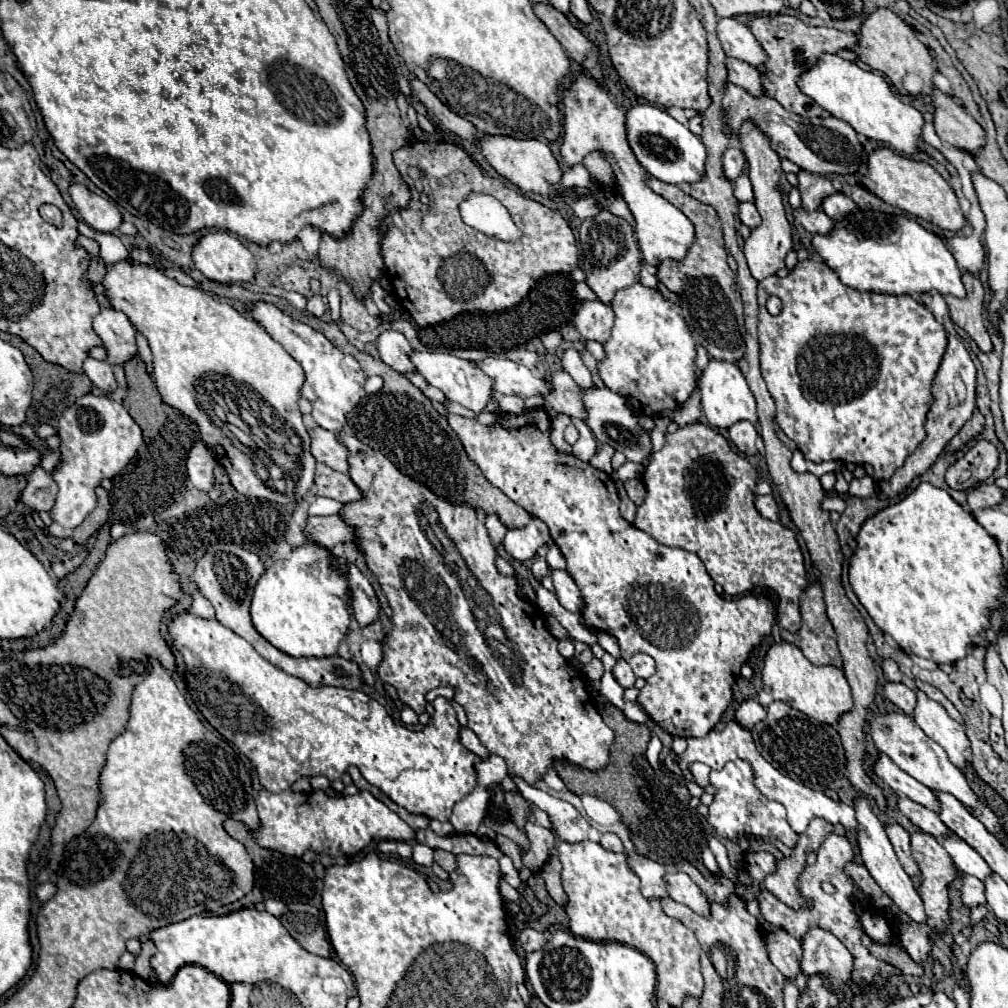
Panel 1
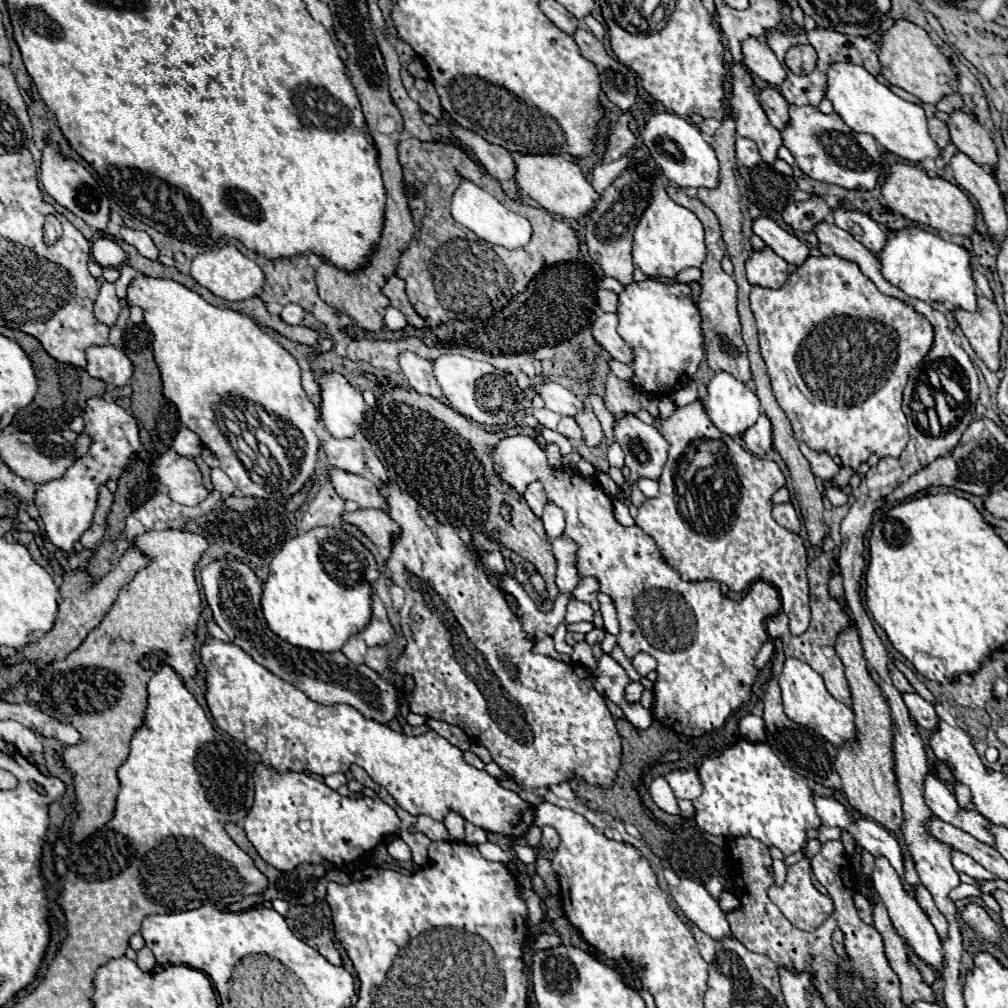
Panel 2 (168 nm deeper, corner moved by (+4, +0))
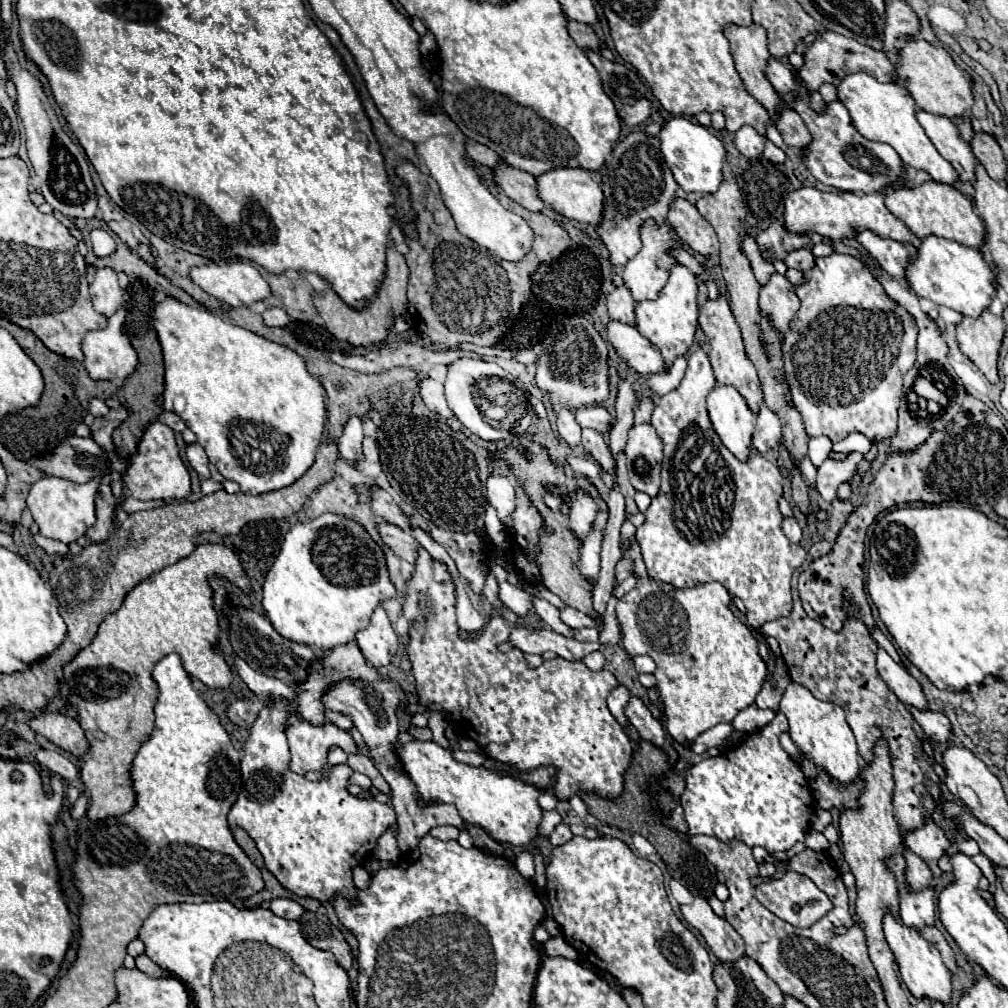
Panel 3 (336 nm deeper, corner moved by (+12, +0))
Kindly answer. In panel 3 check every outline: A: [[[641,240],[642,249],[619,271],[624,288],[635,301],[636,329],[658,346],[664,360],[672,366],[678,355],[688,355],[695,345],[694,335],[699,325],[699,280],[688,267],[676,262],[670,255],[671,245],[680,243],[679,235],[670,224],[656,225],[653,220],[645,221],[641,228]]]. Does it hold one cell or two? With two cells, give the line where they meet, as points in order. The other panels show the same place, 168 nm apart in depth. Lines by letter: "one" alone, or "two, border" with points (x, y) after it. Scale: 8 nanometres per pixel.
A: two, border (677, 262), (669, 270), (667, 281), (654, 299), (644, 299), (635, 303)

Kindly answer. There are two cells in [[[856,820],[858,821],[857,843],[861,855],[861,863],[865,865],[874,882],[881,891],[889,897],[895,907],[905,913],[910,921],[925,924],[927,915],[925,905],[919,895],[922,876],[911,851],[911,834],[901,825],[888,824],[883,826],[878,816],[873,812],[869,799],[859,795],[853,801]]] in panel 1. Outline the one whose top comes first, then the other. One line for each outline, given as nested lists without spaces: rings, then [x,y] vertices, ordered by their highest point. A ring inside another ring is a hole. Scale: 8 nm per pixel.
[[[859,795],[853,801],[855,809],[856,820],[858,821],[857,843],[861,855],[861,863],[865,865],[866,870],[869,871],[870,876],[874,882],[880,886],[881,891],[889,897],[895,907],[905,913],[910,921],[925,924],[927,922],[927,915],[925,912],[925,905],[919,895],[919,890],[916,890],[912,880],[904,872],[902,864],[896,857],[896,852],[892,848],[892,843],[885,833],[885,826],[880,822],[878,816],[873,812],[870,806],[869,799],[865,796]]]
[[[888,824],[885,826],[885,833],[892,843],[892,848],[896,852],[898,861],[902,864],[904,872],[910,877],[916,890],[920,890],[922,876],[916,860],[913,859],[911,851],[911,834],[909,834],[901,825]]]

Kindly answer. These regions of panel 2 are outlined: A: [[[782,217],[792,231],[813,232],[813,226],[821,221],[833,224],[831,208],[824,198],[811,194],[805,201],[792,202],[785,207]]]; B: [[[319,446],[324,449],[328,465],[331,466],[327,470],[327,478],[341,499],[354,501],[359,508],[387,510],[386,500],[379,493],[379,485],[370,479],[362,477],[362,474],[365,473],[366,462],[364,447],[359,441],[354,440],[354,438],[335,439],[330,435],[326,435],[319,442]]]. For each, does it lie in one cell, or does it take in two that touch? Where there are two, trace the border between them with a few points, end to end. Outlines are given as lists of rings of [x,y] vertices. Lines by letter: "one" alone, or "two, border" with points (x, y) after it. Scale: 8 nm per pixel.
A: one
B: two, border (331, 468), (337, 467), (361, 476)

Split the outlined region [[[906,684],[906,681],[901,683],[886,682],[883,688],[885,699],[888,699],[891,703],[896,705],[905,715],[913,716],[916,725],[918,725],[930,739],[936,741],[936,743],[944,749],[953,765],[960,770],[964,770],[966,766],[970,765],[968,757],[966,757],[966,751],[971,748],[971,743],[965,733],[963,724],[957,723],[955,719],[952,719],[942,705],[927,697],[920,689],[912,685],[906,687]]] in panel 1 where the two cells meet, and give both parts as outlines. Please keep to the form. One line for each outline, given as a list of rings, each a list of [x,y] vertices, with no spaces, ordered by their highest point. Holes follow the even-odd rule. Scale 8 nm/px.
[[[906,681],[901,683],[886,682],[883,688],[883,694],[896,705],[905,715],[913,716],[913,709],[916,707],[917,696],[914,687],[906,687]]]
[[[914,687],[914,692],[917,696],[916,707],[913,709],[916,725],[944,749],[955,767],[964,770],[970,765],[966,751],[971,748],[965,727],[952,719],[942,705],[927,697],[920,689]]]

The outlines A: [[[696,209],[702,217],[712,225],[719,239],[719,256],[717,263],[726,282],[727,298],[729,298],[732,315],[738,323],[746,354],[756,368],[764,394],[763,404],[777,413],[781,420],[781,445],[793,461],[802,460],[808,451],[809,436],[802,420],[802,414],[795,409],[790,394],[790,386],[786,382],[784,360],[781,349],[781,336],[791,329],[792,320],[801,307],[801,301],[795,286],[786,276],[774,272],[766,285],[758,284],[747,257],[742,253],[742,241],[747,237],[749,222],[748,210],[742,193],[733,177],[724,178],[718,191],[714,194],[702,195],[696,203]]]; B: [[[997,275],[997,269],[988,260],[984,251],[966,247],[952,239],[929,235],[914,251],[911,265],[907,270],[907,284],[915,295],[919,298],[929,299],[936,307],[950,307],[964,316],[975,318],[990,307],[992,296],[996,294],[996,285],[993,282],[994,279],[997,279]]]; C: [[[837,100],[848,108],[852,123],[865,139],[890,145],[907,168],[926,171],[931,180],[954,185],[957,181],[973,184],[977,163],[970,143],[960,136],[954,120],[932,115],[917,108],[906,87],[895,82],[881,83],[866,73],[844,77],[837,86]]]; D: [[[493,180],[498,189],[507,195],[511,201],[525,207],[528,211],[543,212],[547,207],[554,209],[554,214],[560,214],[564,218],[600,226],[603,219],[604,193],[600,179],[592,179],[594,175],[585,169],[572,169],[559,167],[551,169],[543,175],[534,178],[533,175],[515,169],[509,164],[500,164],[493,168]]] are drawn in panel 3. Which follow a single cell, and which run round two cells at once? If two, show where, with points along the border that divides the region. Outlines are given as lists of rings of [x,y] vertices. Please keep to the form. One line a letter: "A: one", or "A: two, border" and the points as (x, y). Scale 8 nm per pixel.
A: two, border (761, 286), (758, 295), (759, 307), (780, 336)
B: one
C: two, border (917, 108), (915, 111), (917, 122), (923, 128), (937, 151), (958, 173), (960, 179)
D: two, border (535, 178), (538, 196), (546, 207)

